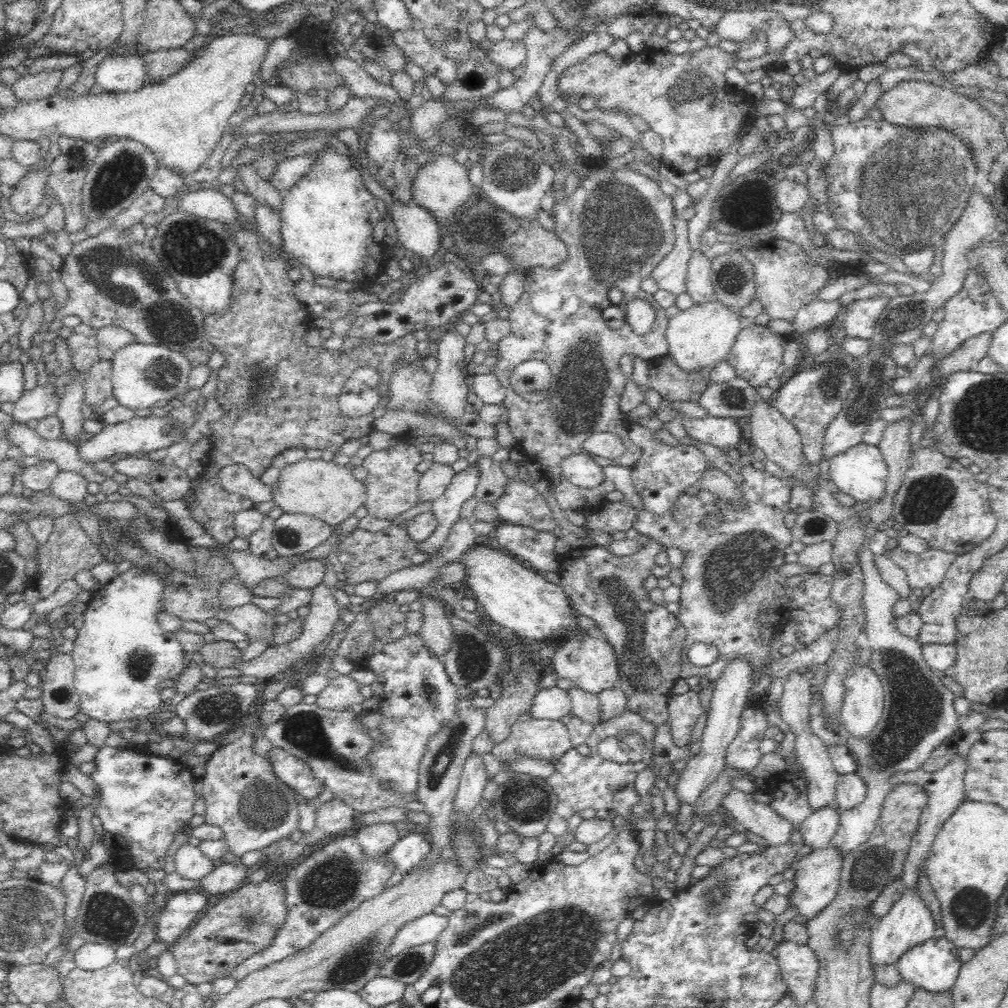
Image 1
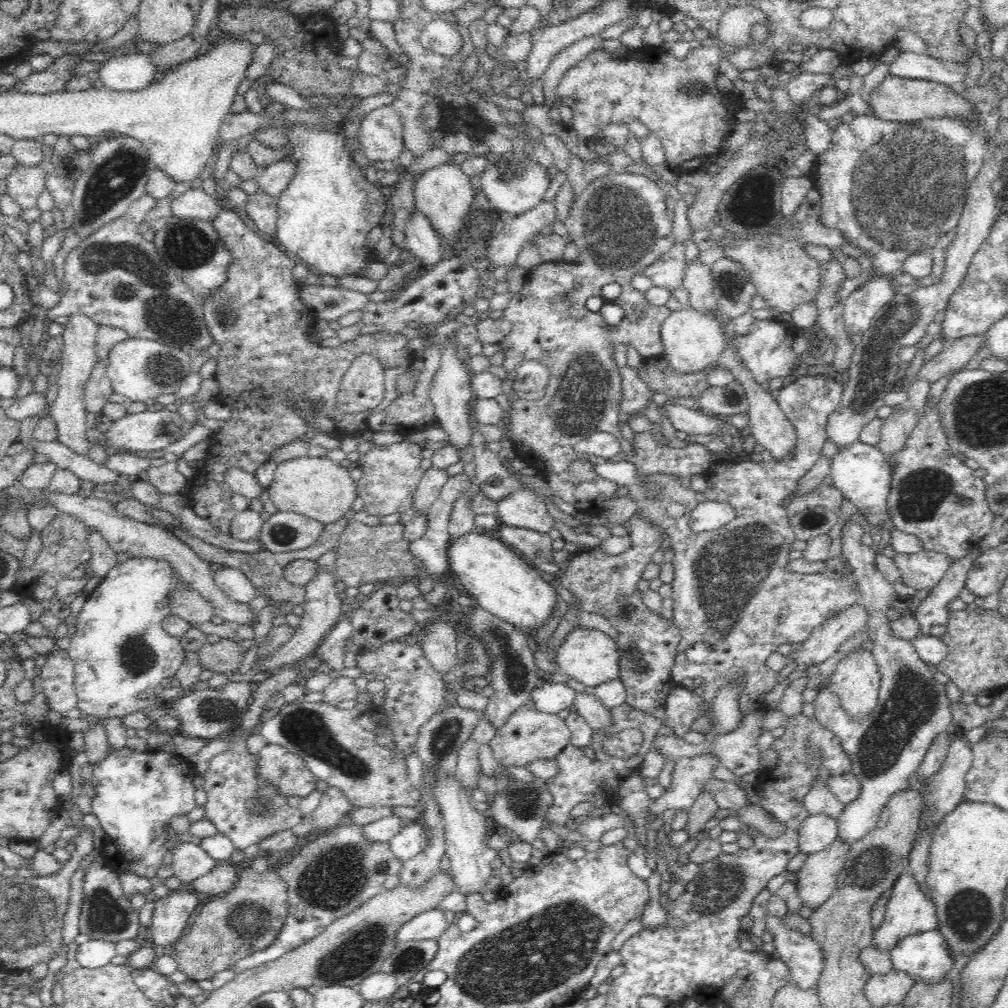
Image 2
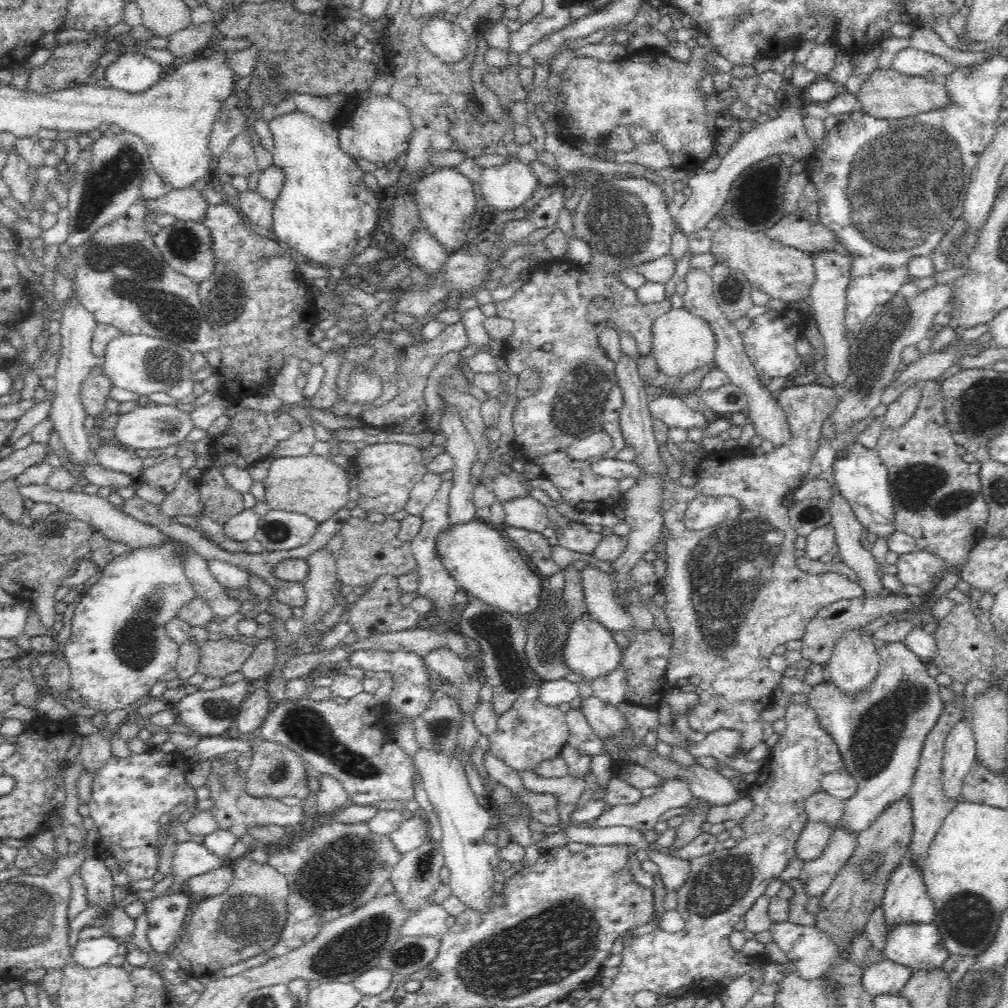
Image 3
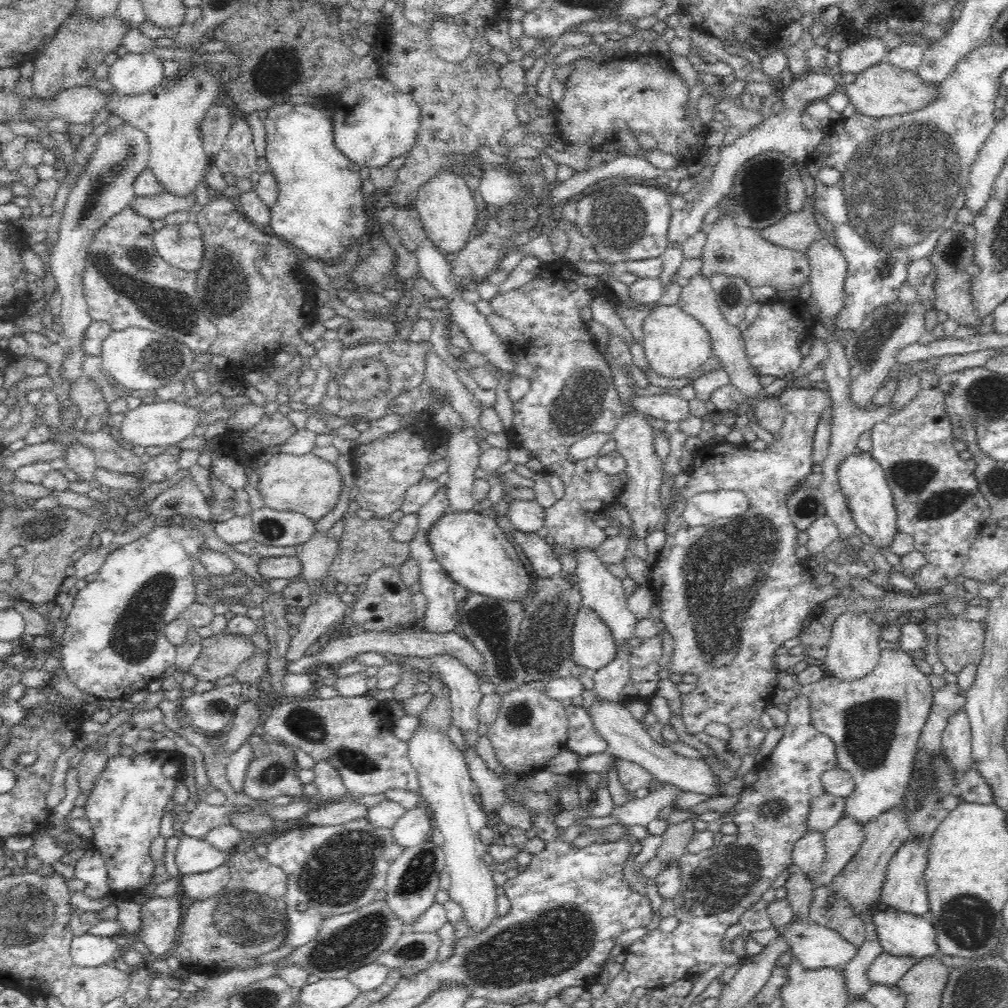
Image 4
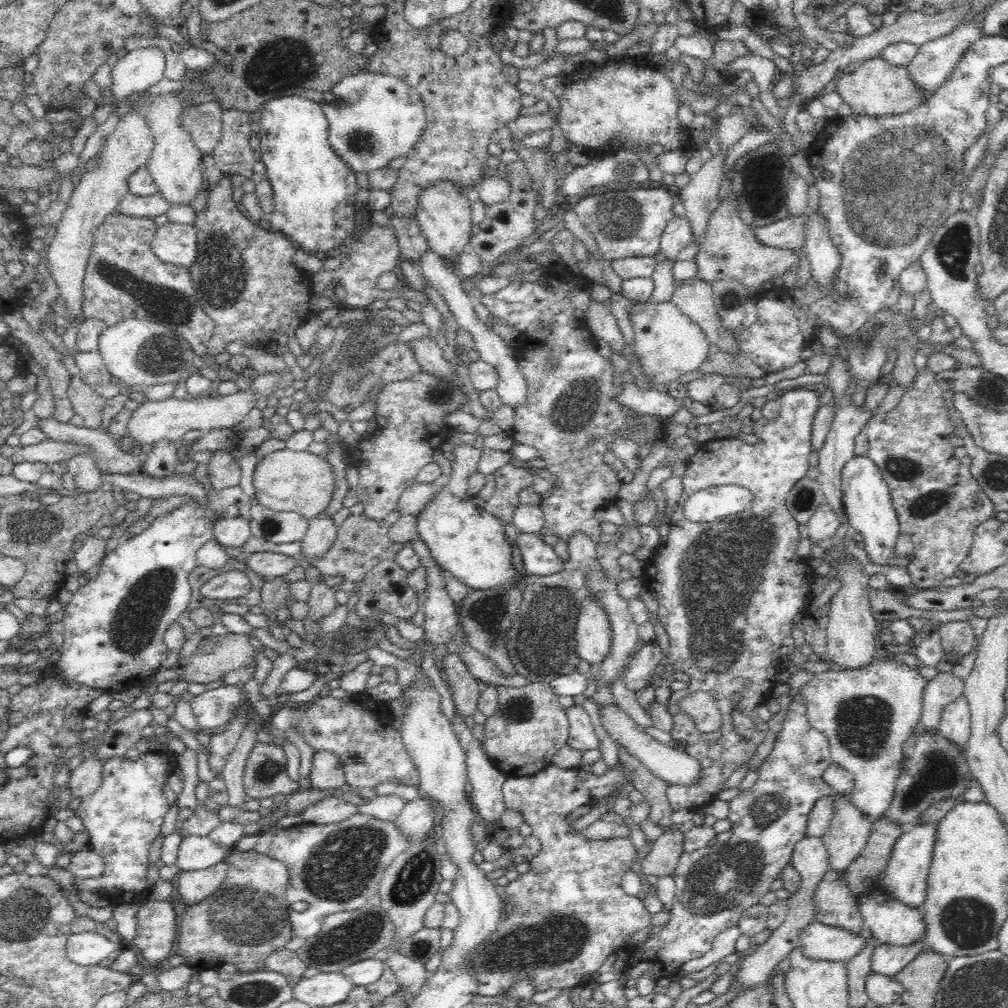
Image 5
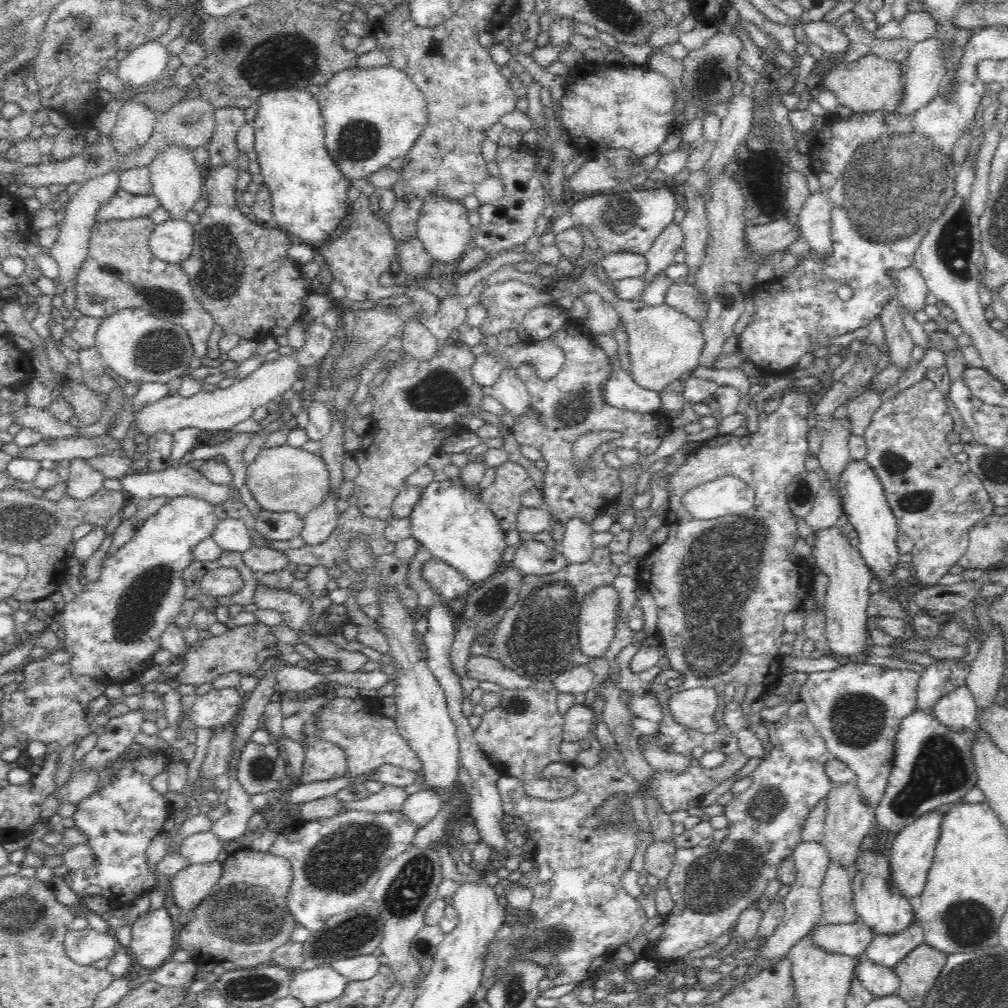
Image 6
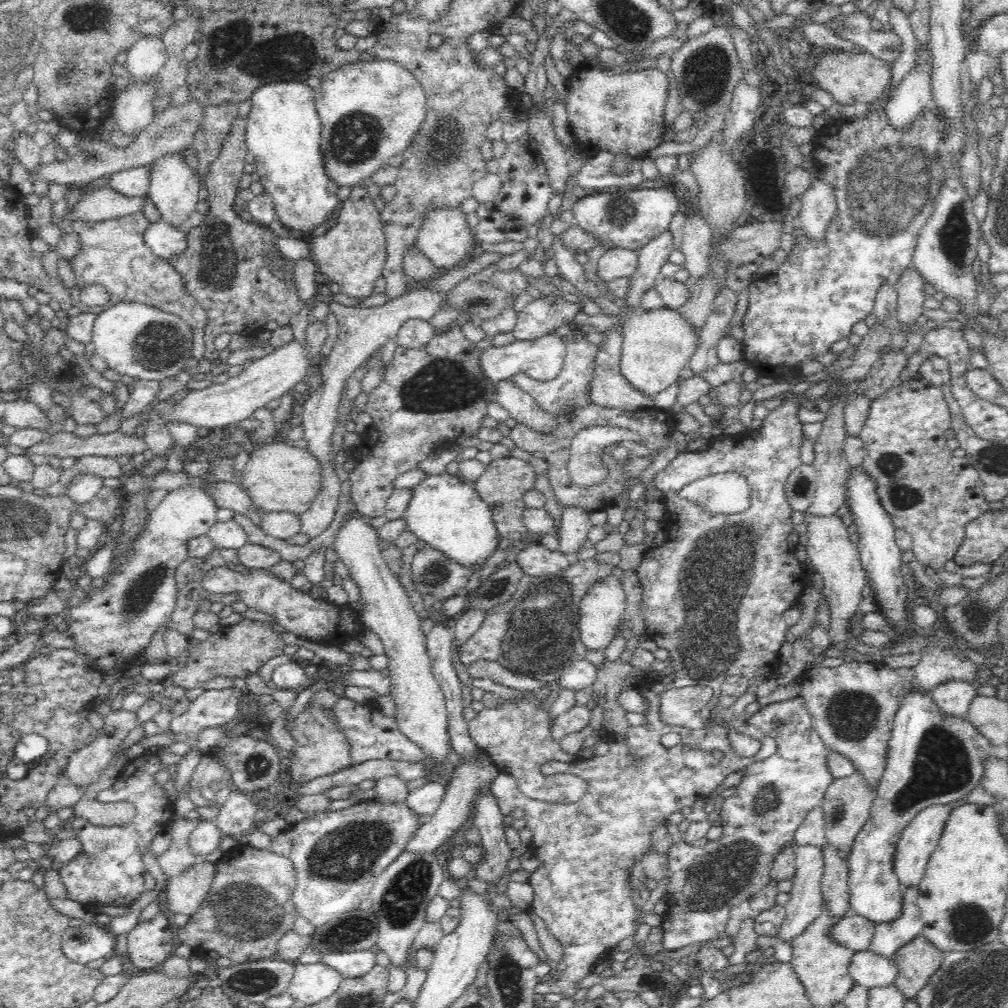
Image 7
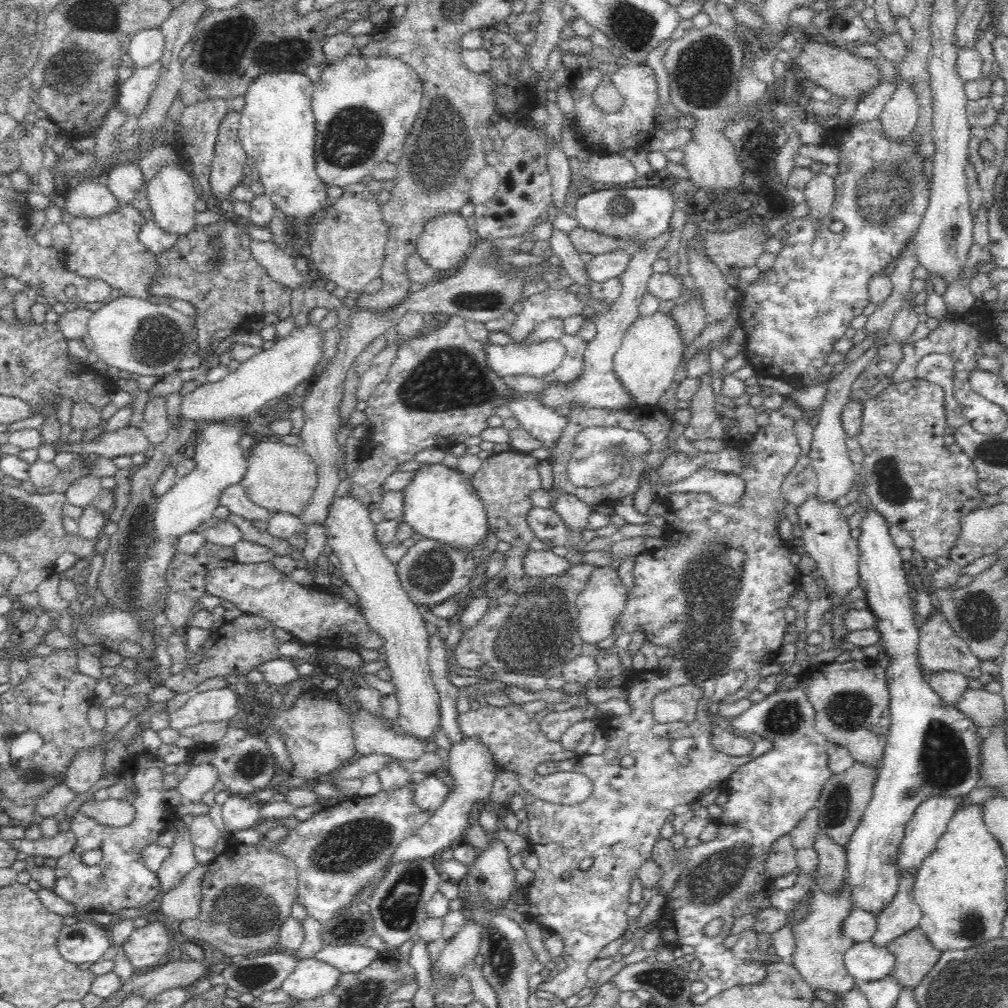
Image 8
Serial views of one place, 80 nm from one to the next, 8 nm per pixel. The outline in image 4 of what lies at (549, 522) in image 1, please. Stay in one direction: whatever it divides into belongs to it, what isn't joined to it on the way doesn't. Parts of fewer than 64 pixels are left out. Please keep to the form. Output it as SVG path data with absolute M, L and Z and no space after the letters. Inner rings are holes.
M512 499L508 502L506 516L514 529L524 532L538 532L545 523L545 508L536 499Z

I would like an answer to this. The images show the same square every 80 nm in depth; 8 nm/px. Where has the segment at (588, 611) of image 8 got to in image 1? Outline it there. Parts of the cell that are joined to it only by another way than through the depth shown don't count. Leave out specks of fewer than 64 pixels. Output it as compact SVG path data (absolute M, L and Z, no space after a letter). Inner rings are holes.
M592 631L562 643L550 661L554 664L556 678L571 680L578 688L596 696L613 689L619 681L620 669L612 647L606 639Z

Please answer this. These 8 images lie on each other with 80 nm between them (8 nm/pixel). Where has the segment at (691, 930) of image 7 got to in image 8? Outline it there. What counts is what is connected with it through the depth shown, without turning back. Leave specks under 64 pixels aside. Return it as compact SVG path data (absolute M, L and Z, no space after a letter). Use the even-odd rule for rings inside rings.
M800 686L771 693L765 700L753 703L749 710L734 717L730 724L740 731L756 732L762 738L771 740L773 749L743 764L728 779L729 800L722 806L722 814L718 818L718 838L698 847L683 846L675 850L673 862L684 863L684 870L664 904L661 938L665 946L691 950L700 958L702 970L699 970L699 976L707 987L702 994L693 996L694 1005L704 1004L722 991L756 984L764 978L764 965L732 962L730 952L724 948L720 954L718 940L706 938L705 928L711 921L720 919L724 924L718 938L724 940L730 935L732 908L740 900L764 891L768 884L766 864L768 856L772 854L772 846L780 838L790 836L806 814L818 807L822 790L833 776L827 764L829 744L816 730L814 709Z

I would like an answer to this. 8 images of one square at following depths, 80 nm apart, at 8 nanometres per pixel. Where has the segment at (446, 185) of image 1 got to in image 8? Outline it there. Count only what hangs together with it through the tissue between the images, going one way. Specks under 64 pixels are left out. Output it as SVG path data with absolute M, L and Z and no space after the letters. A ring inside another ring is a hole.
M442 212L424 224L415 251L435 271L448 270L469 255L470 233L459 212Z

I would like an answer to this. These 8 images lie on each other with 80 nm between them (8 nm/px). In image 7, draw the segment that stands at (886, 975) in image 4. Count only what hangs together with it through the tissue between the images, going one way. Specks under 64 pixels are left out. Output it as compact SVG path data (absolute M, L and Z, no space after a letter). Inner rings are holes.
M904 888L902 916L894 924L875 926L874 936L869 946L874 955L893 961L902 947L923 934L925 925L920 919L916 906L918 895L919 889Z

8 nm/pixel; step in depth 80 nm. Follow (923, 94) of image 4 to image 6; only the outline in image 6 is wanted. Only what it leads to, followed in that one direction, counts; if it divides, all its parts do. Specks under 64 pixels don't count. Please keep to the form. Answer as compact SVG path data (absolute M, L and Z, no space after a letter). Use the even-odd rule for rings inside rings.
M864 55L853 63L840 61L836 63L823 78L821 88L831 90L837 97L839 105L856 114L874 114L874 112L886 111L895 114L904 102L905 75L903 68L894 61L887 61L876 55Z

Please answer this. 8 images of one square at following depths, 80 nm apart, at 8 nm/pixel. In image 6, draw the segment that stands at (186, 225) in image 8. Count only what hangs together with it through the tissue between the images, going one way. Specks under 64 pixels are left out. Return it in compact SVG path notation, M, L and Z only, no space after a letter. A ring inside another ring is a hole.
M166 142L147 166L152 183L151 194L159 200L164 210L170 212L170 219L184 218L188 211L192 211L198 198L204 195L205 172L198 167L193 151L194 148L183 144Z

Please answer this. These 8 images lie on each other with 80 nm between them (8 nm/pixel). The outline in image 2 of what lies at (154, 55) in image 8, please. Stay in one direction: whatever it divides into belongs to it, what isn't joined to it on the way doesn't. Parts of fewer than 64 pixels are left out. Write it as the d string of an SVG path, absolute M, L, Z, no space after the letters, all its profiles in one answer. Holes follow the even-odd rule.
M140 53L111 56L102 62L98 75L104 88L116 92L136 92L158 79L150 56Z

